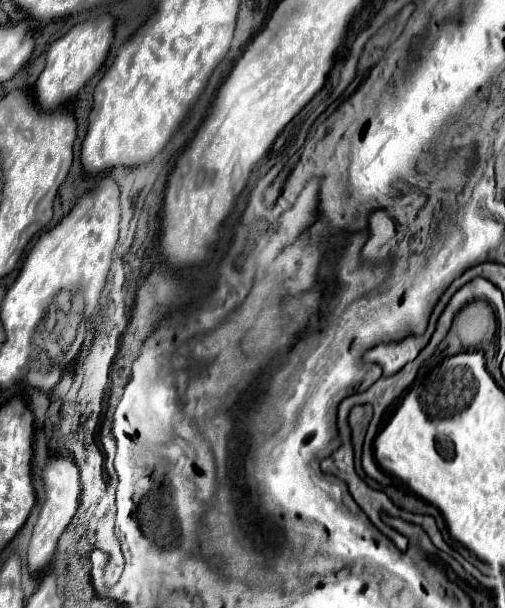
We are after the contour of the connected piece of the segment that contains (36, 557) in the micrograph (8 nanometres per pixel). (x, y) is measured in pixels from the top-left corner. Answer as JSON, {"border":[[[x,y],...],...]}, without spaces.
{"border":[[[71,457],[49,459],[45,469],[43,469],[43,483],[45,483],[45,503],[41,507],[39,519],[35,523],[35,529],[33,529],[33,535],[31,535],[31,541],[29,541],[27,565],[29,565],[31,573],[41,571],[51,561],[61,533],[65,531],[65,527],[69,525],[69,521],[73,519],[73,515],[77,511],[77,501],[79,501],[79,495],[81,495],[79,469],[77,469],[77,465]]]}

